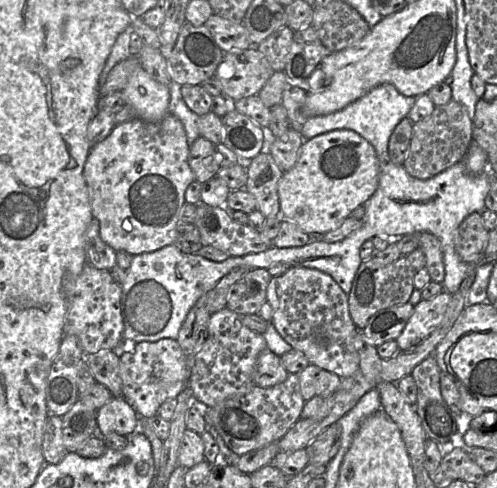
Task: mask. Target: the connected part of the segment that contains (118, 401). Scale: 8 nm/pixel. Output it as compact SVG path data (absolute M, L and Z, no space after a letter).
M113 397L97 412L97 425L101 437L110 433L130 436L138 424L138 413L123 398Z

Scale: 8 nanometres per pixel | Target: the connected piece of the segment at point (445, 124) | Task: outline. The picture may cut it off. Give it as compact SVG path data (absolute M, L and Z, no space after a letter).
M450 100L436 106L432 114L418 123L413 123L412 138L403 167L412 177L426 180L462 160L471 144L473 121L461 103Z

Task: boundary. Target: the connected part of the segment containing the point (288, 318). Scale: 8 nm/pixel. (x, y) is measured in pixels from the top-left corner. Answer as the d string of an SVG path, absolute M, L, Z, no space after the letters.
M290 267L284 274L271 278L266 299L273 310L272 325L292 349L303 352L312 365L341 379L360 371L359 354L355 347L355 336L359 330L349 312L348 295L329 274L314 268Z

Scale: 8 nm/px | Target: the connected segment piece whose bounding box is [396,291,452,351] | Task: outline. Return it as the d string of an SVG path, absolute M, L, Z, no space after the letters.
M442 291L433 299L414 305L412 316L396 339L399 350L410 350L428 338L442 322L451 298L452 294Z

